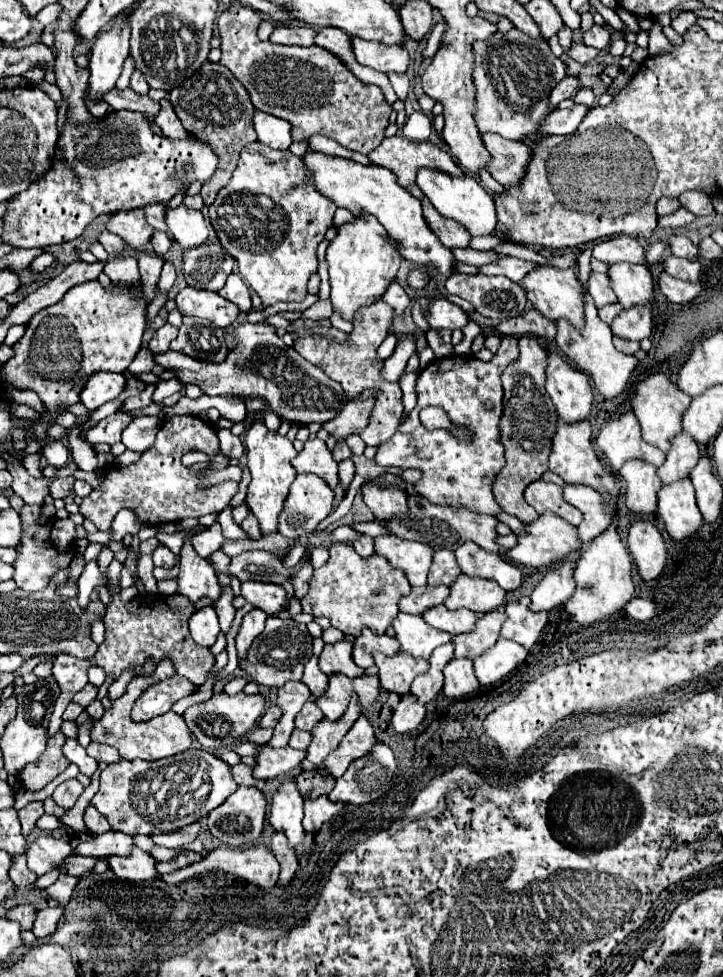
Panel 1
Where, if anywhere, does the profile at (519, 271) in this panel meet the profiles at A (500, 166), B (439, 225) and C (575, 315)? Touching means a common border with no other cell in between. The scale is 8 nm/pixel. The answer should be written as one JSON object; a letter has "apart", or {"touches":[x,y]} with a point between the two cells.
{"A":"apart","B":"apart","C":{"touches":[527,274]}}

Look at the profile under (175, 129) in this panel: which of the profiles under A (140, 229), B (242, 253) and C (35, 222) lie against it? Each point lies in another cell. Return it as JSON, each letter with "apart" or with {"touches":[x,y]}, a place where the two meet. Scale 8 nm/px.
{"A":"apart","B":"apart","C":{"touches":[174,139]}}

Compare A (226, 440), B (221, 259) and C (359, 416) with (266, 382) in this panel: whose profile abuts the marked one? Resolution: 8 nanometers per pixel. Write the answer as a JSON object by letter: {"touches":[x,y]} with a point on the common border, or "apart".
{"A":"apart","B":"apart","C":{"touches":[337,414]}}

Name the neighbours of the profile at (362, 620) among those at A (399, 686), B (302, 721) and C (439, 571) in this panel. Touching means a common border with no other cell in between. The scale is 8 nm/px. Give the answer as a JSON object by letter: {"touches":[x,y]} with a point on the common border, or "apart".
{"A":"apart","B":"apart","C":"apart"}

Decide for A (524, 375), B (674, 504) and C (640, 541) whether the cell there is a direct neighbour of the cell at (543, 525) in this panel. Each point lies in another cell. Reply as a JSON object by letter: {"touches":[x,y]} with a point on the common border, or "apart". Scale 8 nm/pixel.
{"A":{"touches":[531,520]},"B":"apart","C":"apart"}

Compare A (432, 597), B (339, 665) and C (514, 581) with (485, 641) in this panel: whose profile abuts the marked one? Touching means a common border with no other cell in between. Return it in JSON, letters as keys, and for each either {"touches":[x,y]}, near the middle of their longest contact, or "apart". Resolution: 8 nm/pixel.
{"A":"apart","B":"apart","C":"apart"}

